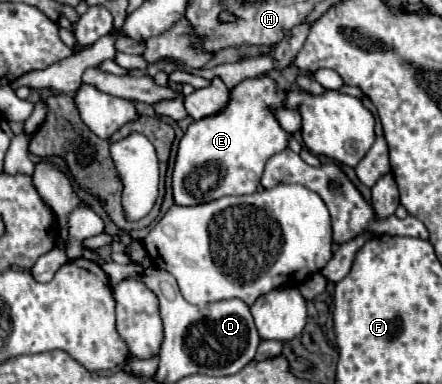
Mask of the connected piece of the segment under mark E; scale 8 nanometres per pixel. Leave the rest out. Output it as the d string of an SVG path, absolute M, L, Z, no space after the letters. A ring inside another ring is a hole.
M268 75L252 77L252 79L244 79L230 91L230 101L220 113L208 115L200 121L190 123L188 131L184 133L178 145L178 157L176 157L176 167L172 175L176 205L198 205L198 203L220 199L224 195L254 193L260 185L260 177L264 173L266 161L274 153L284 151L290 141L290 135L280 127L274 115L276 107L284 107L284 101L286 101L286 91L280 89L272 77Z

